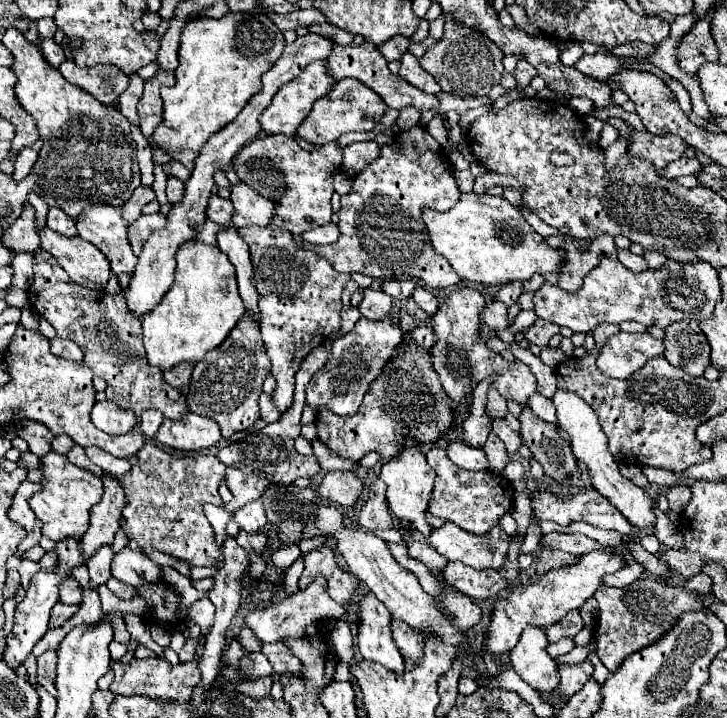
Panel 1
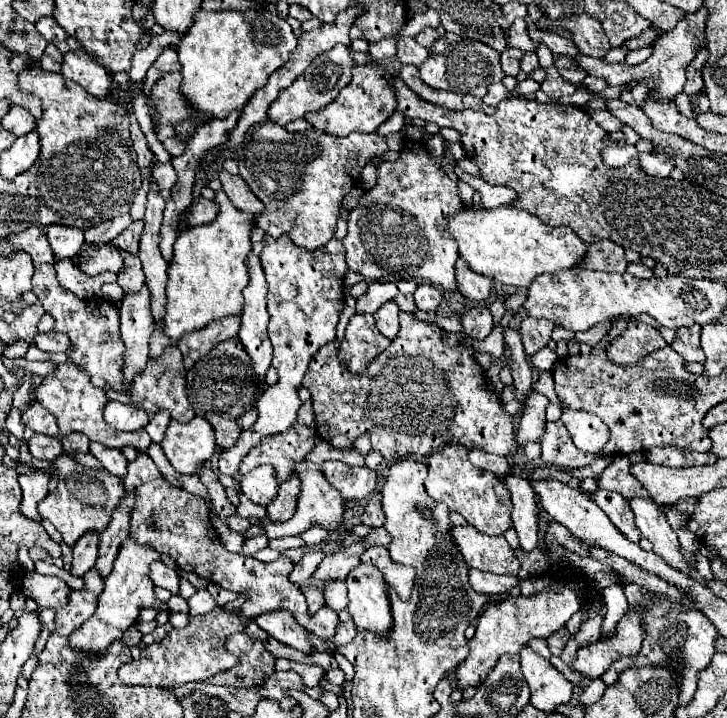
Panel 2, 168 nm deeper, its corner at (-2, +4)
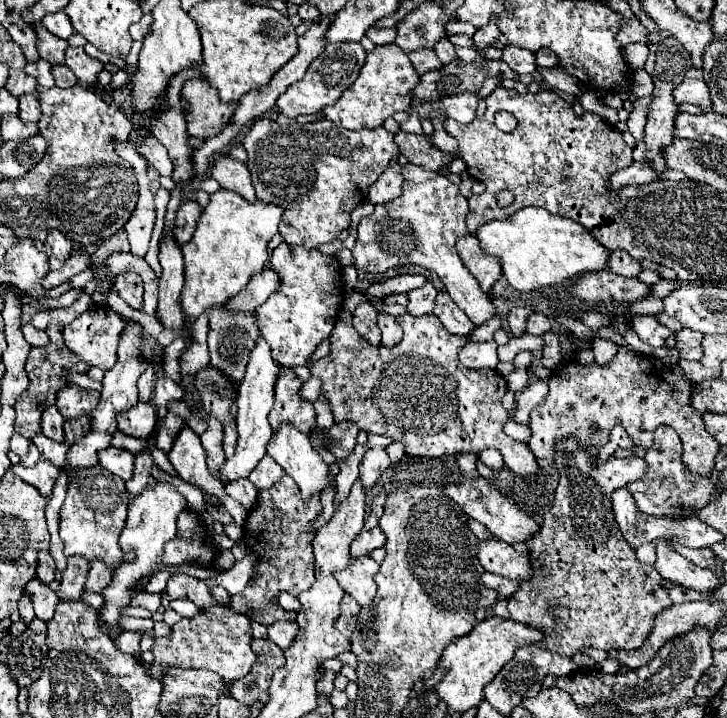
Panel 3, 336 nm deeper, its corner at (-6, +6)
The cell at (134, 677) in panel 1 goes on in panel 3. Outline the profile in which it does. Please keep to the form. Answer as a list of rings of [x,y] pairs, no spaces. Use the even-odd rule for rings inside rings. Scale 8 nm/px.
[[[216,606],[200,610],[200,614],[192,618],[182,618],[172,626],[172,634],[164,638],[156,638],[152,646],[154,662],[150,664],[150,676],[162,680],[162,674],[170,666],[182,668],[204,668],[216,672],[226,682],[234,682],[244,678],[252,664],[256,662],[256,654],[252,650],[252,632],[250,620],[242,614],[232,612],[228,606]]]

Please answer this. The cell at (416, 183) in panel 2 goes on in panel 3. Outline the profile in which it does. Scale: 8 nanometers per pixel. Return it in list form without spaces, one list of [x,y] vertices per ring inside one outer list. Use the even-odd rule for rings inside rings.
[[[406,164],[402,174],[404,174],[404,186],[402,186],[404,192],[402,192],[402,196],[388,202],[388,204],[376,206],[372,216],[366,216],[366,218],[360,220],[358,240],[356,240],[356,246],[352,250],[356,268],[368,270],[368,272],[386,272],[386,270],[402,266],[402,264],[418,264],[426,270],[432,270],[442,278],[442,282],[446,286],[446,292],[452,296],[456,306],[460,310],[464,310],[464,314],[472,320],[472,324],[482,326],[484,322],[488,322],[496,314],[496,306],[494,306],[492,298],[482,292],[476,278],[468,272],[468,268],[462,264],[462,260],[456,252],[456,240],[468,234],[466,222],[464,222],[464,218],[468,214],[468,200],[460,194],[458,186],[452,184],[440,172],[430,172],[430,170],[424,170],[420,166]]]

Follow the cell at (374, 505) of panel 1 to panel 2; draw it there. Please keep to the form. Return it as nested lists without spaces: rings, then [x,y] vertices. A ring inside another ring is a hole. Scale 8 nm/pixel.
[[[374,494],[370,496],[368,500],[368,506],[366,506],[366,512],[362,514],[362,522],[370,528],[376,528],[376,526],[384,526],[385,514],[380,506],[380,494]]]

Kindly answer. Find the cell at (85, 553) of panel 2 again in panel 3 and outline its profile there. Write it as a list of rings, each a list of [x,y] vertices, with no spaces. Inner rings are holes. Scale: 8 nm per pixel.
[[[70,556],[68,558],[68,566],[62,572],[62,580],[60,580],[60,588],[56,590],[60,600],[80,600],[82,592],[84,592],[84,582],[88,576],[90,564],[80,558],[80,556]]]

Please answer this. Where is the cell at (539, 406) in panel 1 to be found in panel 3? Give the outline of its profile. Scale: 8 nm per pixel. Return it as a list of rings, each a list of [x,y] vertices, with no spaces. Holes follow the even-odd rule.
[[[540,378],[532,380],[520,394],[518,394],[518,400],[516,400],[516,406],[514,406],[514,414],[512,418],[520,424],[528,424],[528,416],[530,412],[542,402],[546,400],[546,392],[548,392],[548,384]]]

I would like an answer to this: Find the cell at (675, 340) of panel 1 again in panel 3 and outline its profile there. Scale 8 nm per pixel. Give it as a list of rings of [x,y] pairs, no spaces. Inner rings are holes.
[[[690,328],[676,332],[676,350],[684,360],[700,360],[702,358],[702,334]]]

